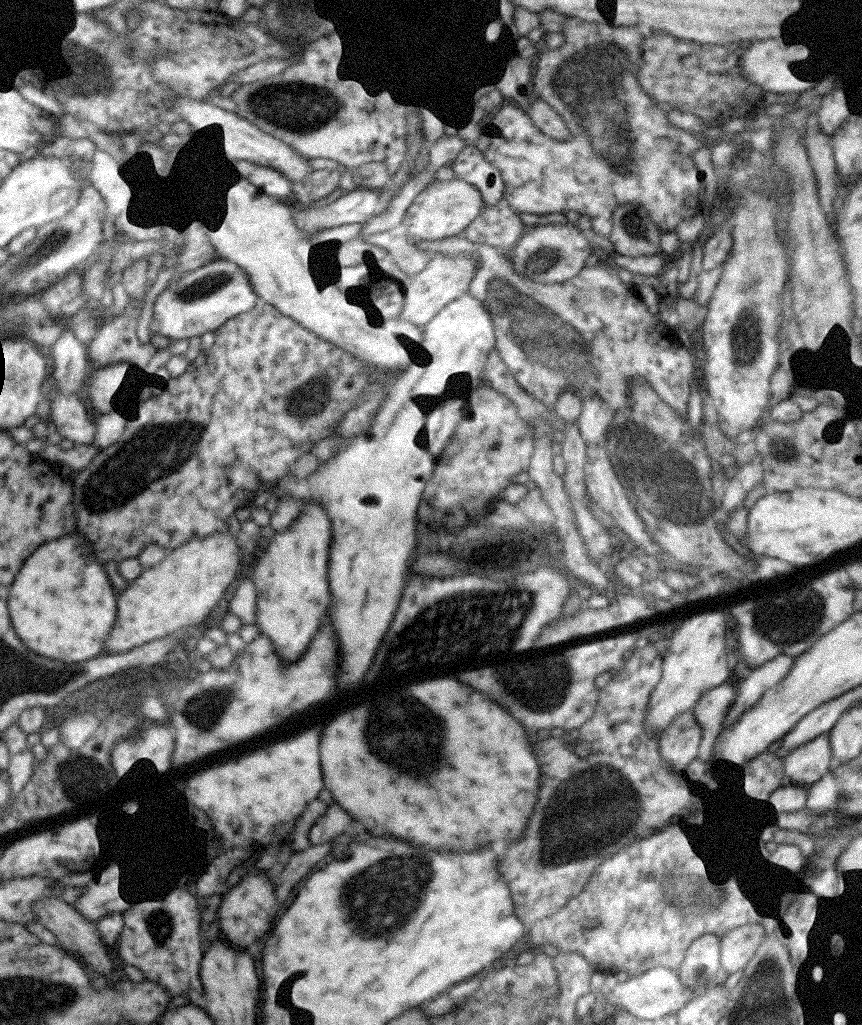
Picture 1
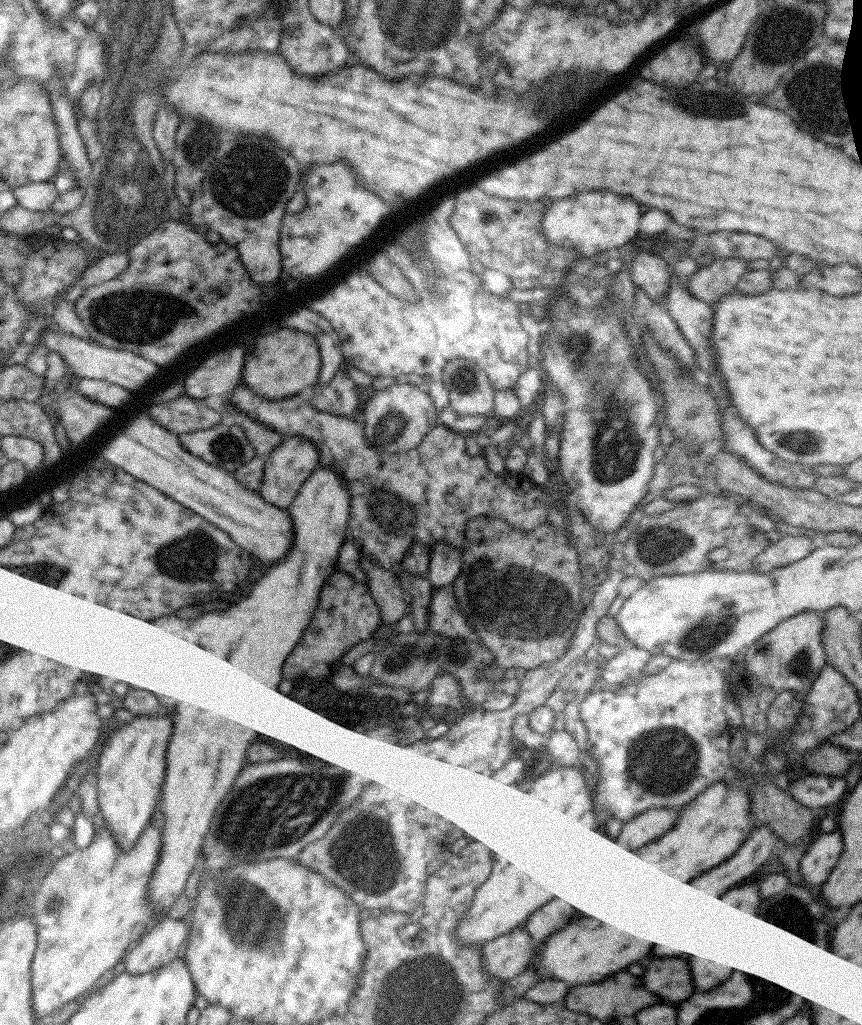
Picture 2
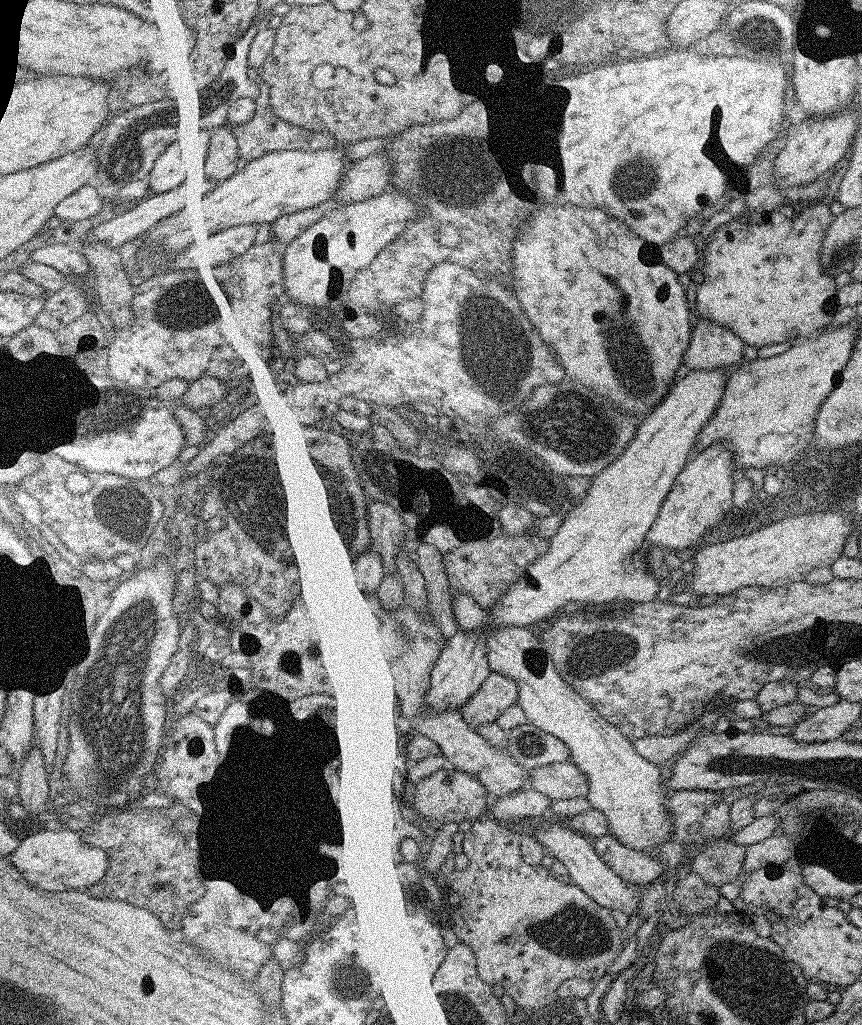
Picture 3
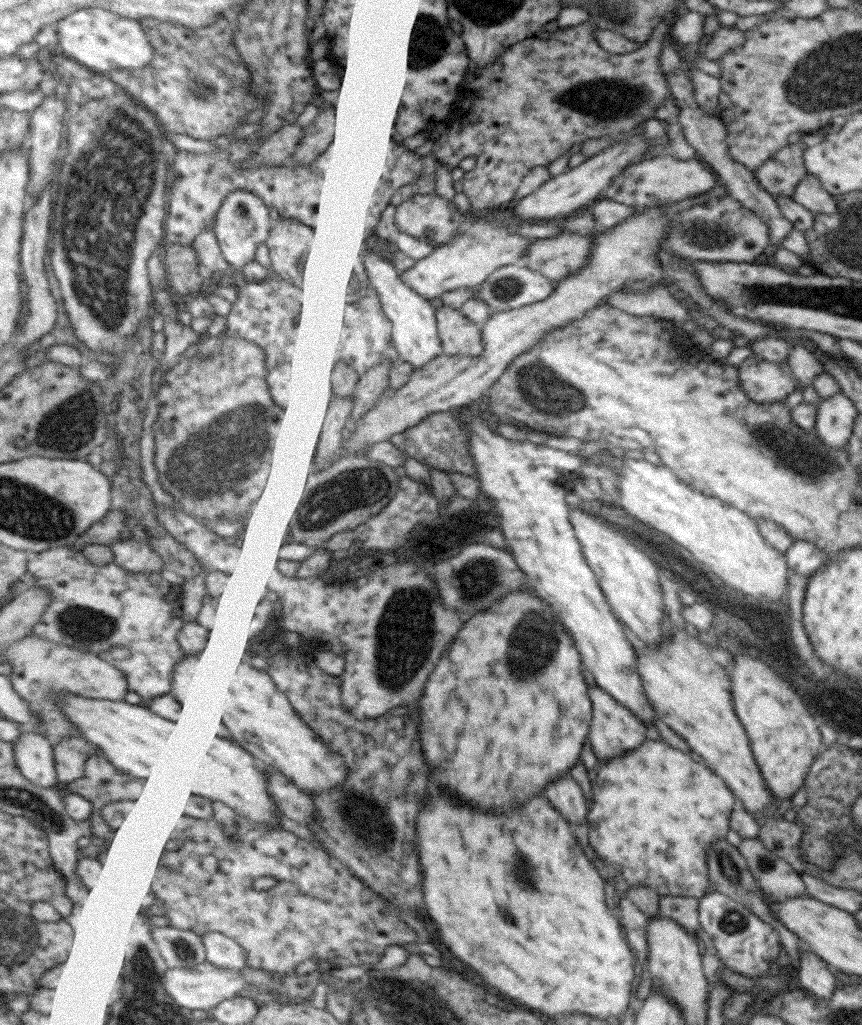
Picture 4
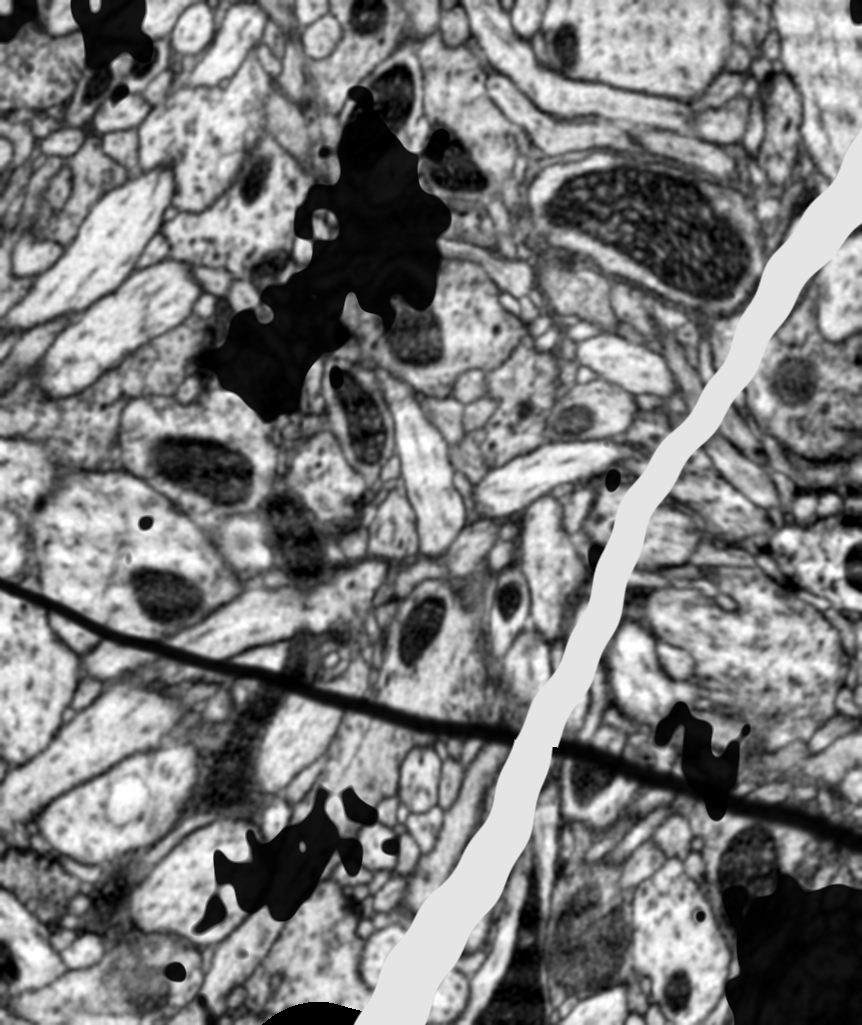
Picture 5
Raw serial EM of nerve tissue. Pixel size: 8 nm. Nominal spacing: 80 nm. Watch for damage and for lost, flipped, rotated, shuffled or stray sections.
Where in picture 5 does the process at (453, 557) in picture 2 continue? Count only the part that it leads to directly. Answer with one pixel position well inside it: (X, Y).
(468, 387)

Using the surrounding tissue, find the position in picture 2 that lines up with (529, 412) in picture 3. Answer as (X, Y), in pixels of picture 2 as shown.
(322, 805)

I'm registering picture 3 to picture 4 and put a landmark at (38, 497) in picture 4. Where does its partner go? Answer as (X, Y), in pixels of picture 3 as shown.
(105, 432)

